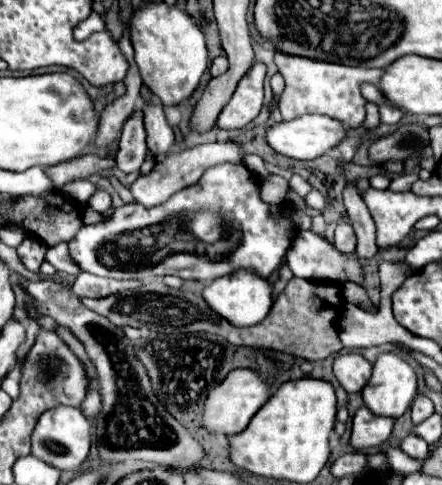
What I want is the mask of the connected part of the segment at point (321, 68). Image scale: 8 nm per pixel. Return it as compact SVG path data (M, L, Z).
M275 52L275 64L285 78L285 90L279 100L279 110L283 120L293 120L305 114L325 114L329 118L341 120L347 128L355 128L365 120L365 98L359 92L359 84L371 82L377 84L381 70L353 68L323 60L311 60L305 56L293 56L285 52Z

